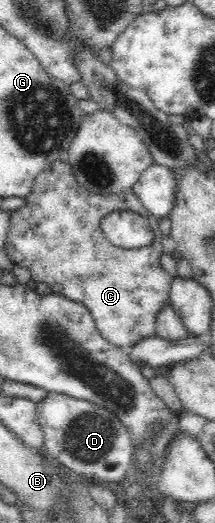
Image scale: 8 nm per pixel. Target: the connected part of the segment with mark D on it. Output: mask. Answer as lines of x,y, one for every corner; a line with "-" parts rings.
57,392
36,403
37,421
44,431
43,457
66,472
73,472
100,483
123,483
134,464
133,444
119,418
99,406

